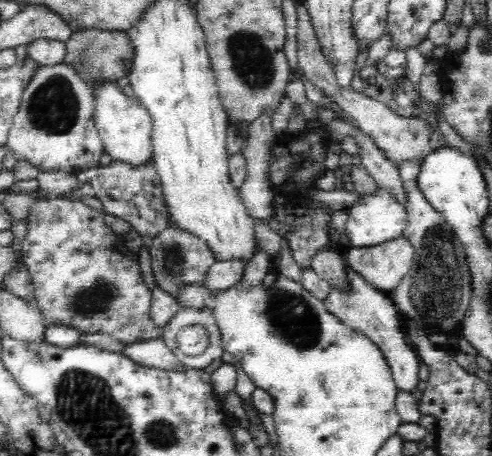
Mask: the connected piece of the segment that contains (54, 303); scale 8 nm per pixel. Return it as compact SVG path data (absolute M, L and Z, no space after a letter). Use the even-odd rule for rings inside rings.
M40 198L27 210L27 234L21 242L21 258L27 265L34 288L34 301L45 326L64 326L80 334L105 333L124 345L162 338L163 330L150 318L152 292L144 280L139 254L124 250L125 242L105 223L98 205L84 199Z

